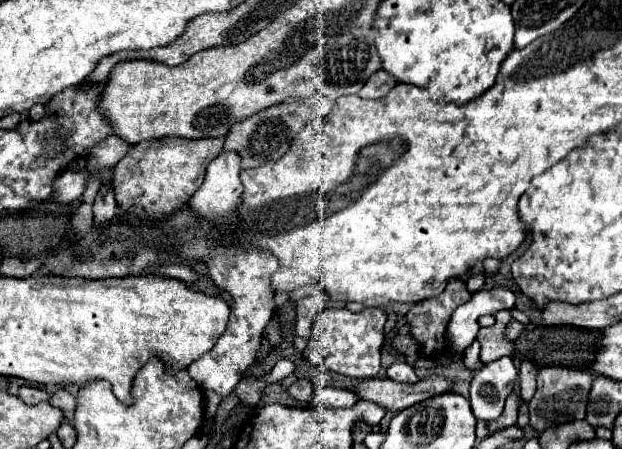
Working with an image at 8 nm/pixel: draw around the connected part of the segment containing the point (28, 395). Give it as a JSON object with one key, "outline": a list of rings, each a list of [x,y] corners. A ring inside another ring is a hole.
{"outline":[[[22,387],[20,389],[20,399],[26,401],[28,405],[38,405],[42,401],[50,399],[50,393],[44,389],[36,389],[36,387]]]}

